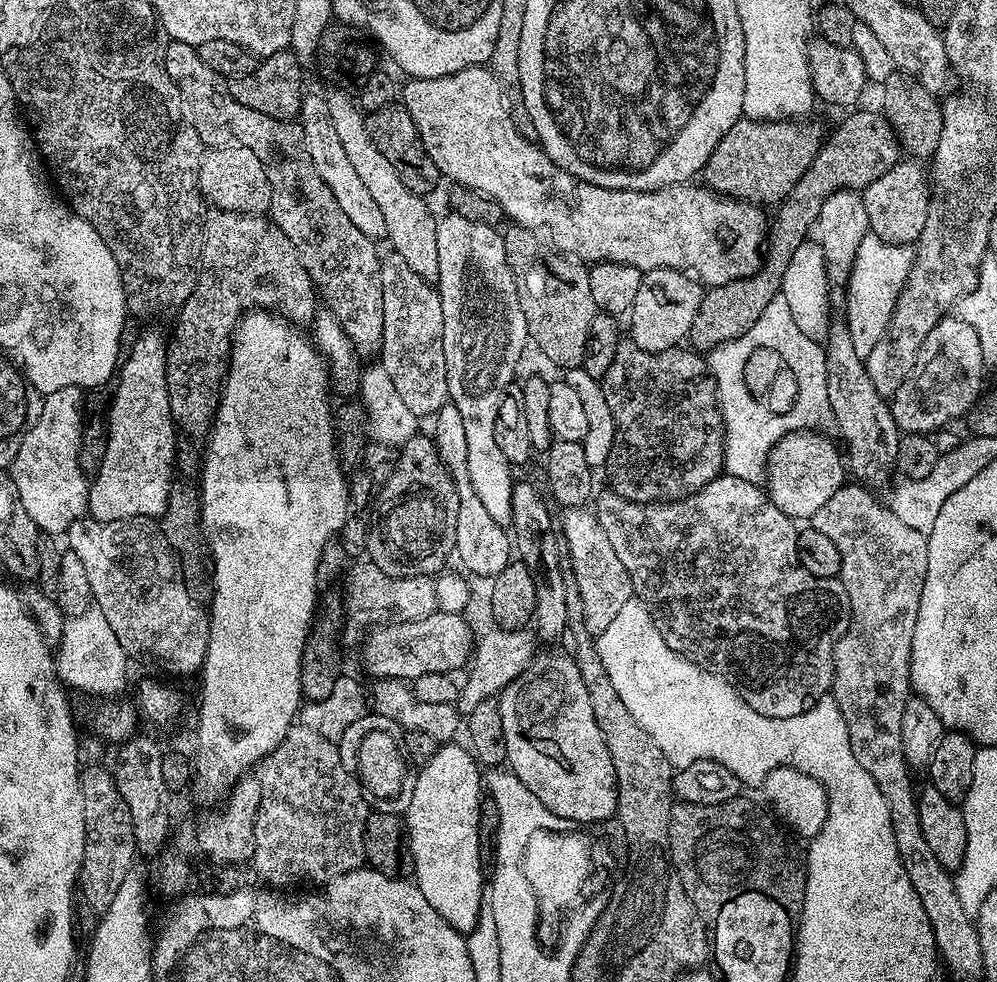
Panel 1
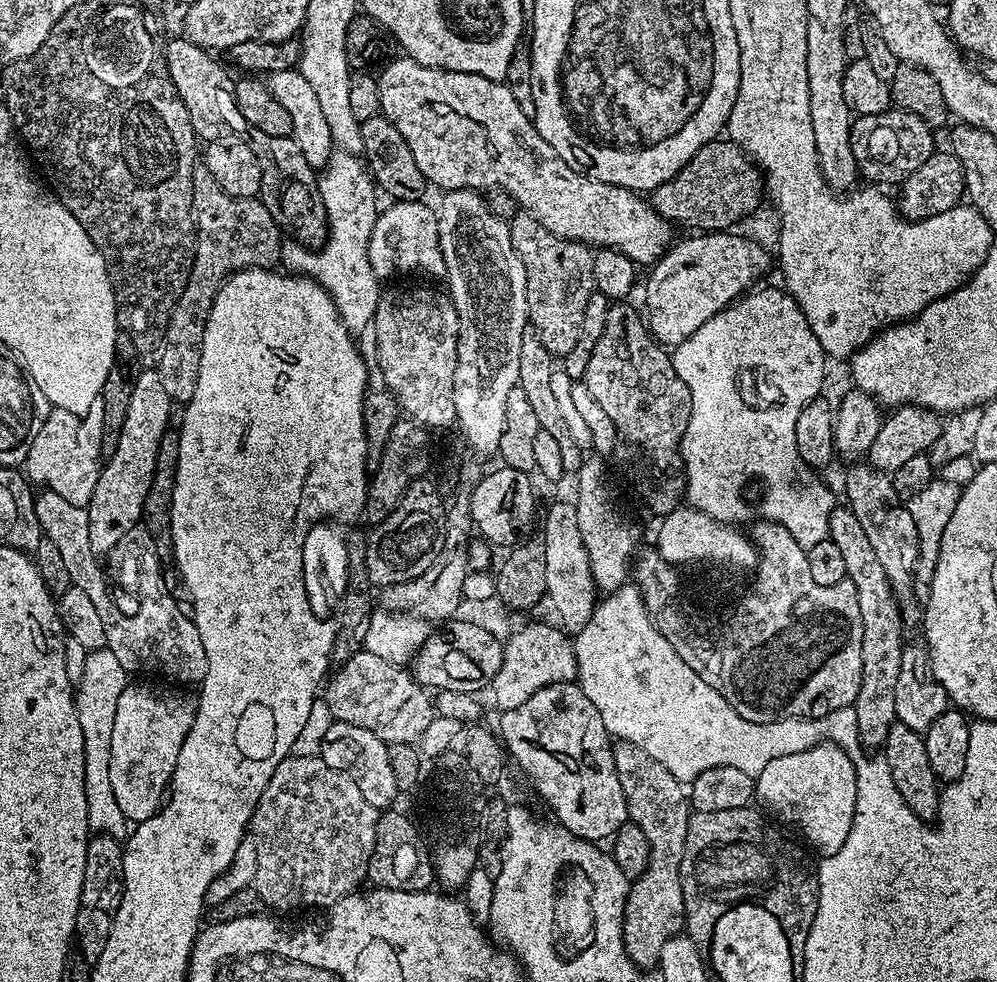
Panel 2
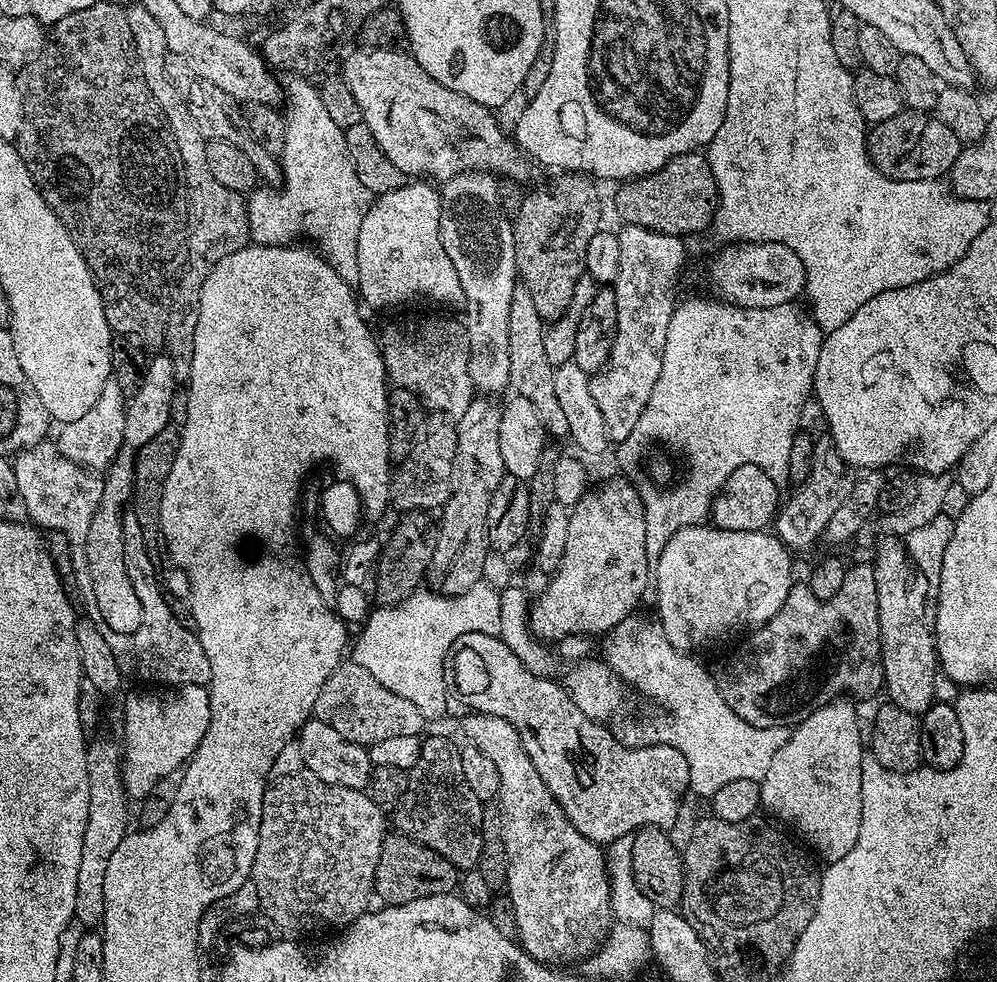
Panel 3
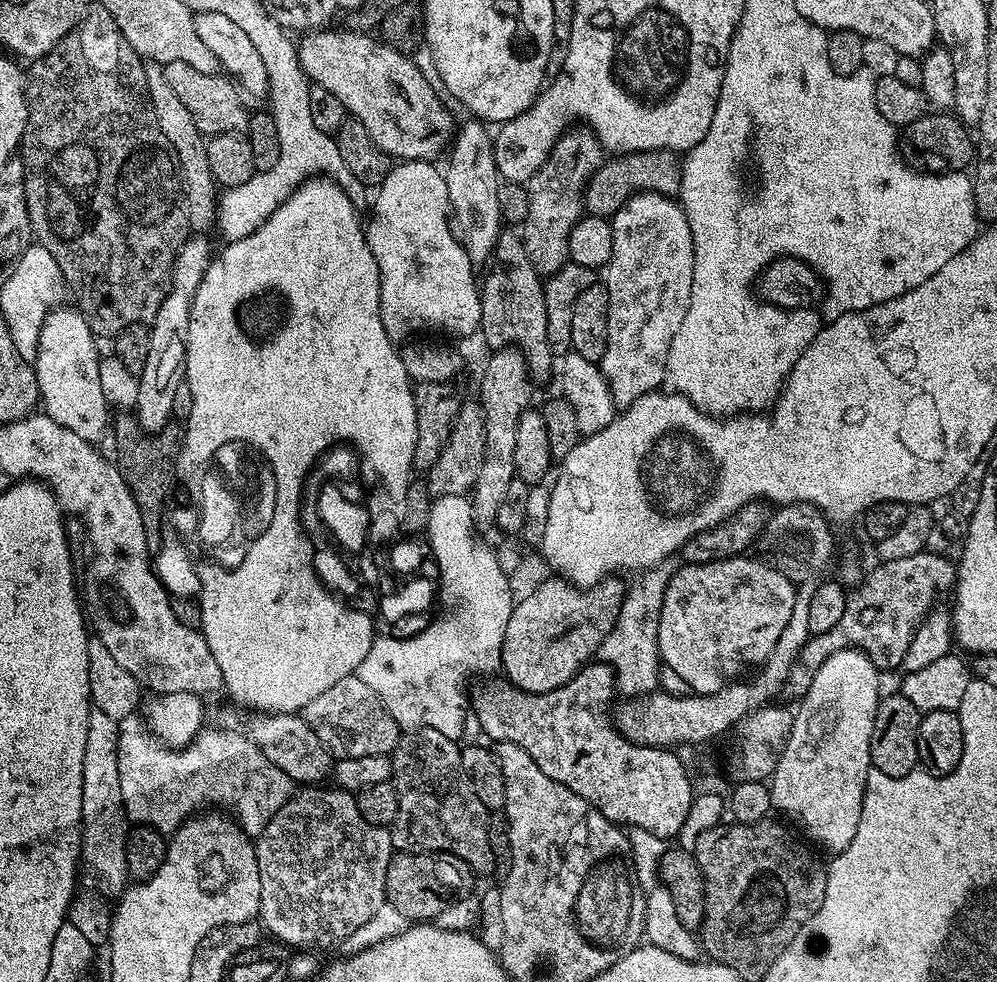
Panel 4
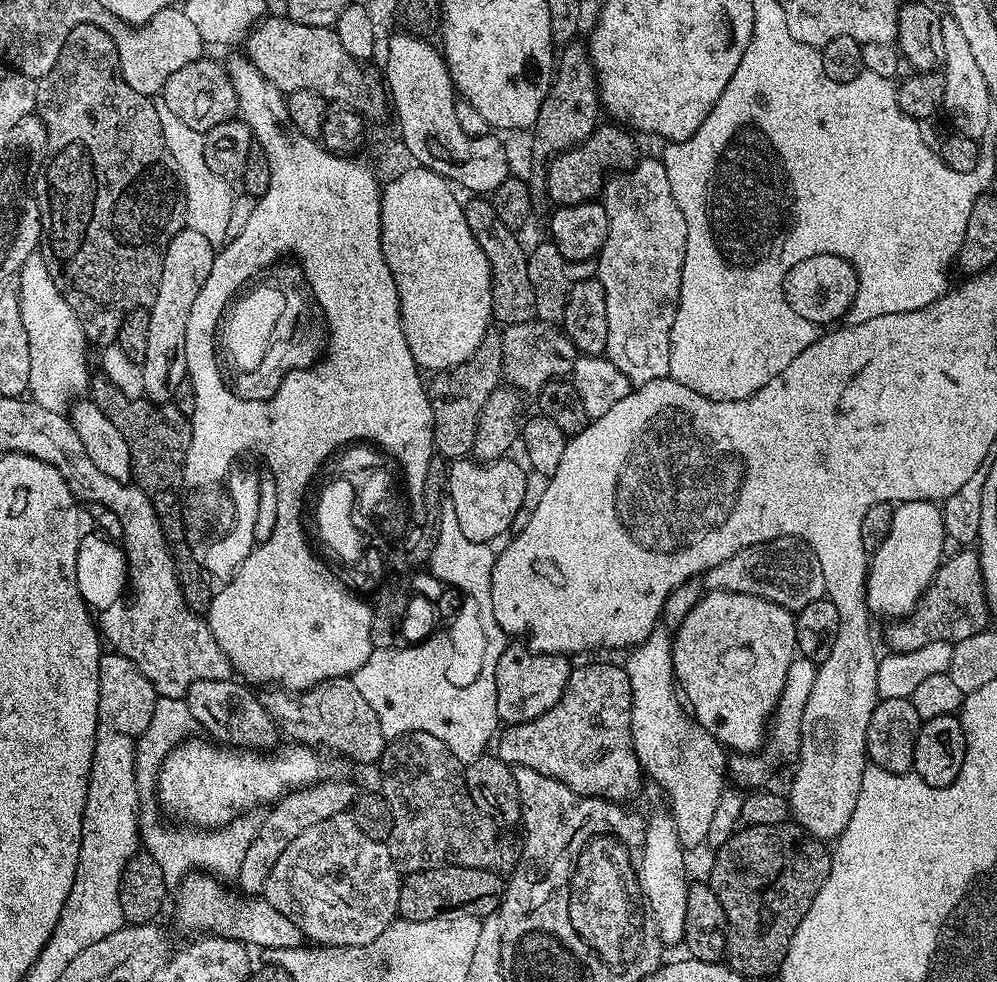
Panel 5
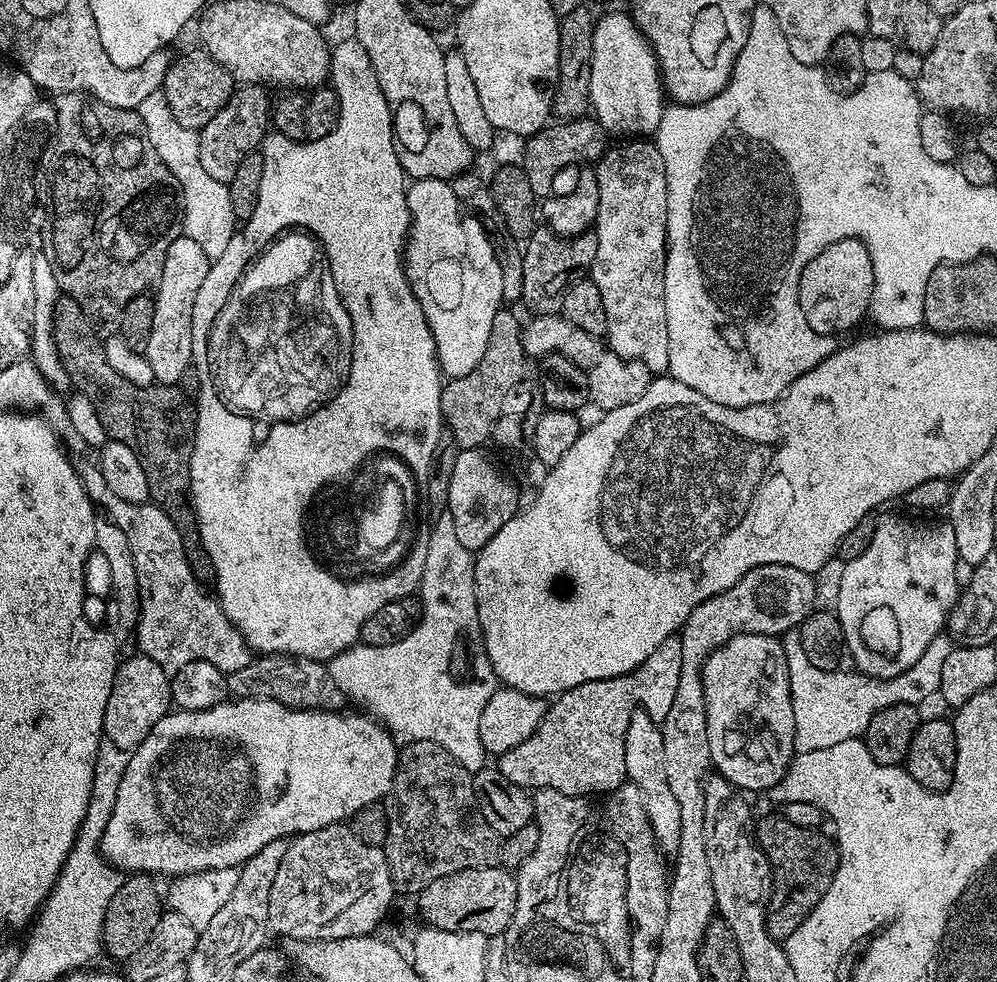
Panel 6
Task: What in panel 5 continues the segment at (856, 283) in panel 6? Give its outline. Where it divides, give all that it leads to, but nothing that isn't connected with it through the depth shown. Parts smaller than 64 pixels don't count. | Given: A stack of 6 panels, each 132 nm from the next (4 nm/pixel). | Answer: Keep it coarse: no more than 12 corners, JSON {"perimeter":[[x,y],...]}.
{"perimeter":[[814,254],[784,279],[786,302],[818,326],[843,321],[858,278]]}

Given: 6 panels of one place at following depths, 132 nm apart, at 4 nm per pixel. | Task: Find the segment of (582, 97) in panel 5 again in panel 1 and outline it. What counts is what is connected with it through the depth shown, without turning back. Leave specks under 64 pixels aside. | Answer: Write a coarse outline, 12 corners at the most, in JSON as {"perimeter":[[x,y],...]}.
{"perimeter":[[508,226],[529,341],[584,363],[596,317],[588,268]]}

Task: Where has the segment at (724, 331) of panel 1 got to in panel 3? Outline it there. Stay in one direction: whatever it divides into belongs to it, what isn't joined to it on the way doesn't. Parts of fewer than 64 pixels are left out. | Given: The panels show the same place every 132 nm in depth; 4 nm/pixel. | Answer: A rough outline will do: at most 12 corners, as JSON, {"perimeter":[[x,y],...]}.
{"perimeter":[[901,110],[866,139],[891,180],[939,181],[961,140],[939,116]]}

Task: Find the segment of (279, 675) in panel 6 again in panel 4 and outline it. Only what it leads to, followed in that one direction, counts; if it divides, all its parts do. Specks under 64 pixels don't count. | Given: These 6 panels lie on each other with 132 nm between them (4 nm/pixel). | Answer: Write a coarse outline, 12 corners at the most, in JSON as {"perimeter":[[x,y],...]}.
{"perimeter":[[355,674],[303,708],[336,758],[391,754],[402,735]]}

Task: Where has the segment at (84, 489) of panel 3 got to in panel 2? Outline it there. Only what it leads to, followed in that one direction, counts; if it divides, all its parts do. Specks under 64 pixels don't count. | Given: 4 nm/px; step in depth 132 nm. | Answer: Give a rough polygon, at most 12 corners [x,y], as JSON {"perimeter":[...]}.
{"perimeter":[[44,490],[41,533],[58,546],[73,585],[98,618],[116,620],[115,599],[90,546],[88,509]]}

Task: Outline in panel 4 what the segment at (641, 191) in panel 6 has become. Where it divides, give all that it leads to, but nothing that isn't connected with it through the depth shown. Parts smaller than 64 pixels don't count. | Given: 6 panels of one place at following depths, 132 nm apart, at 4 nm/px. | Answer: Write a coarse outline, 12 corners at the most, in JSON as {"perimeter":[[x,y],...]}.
{"perimeter":[[673,197],[610,217],[617,409],[657,391],[686,318],[694,238]]}

